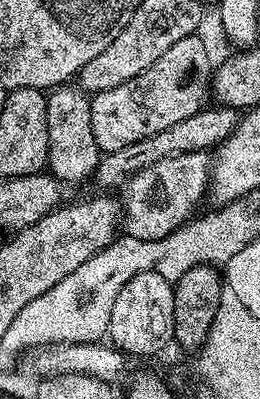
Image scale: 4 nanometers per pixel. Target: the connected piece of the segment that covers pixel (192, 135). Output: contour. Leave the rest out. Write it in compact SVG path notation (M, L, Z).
M206 106L201 111L191 114L191 118L183 122L175 122L175 126L167 126L167 130L159 130L159 134L151 134L151 138L143 138L143 142L131 142L131 146L123 146L123 150L104 153L97 164L96 183L99 182L105 187L102 189L113 190L124 184L139 170L168 156L178 156L188 152L209 152L216 149L232 134L238 121L238 109L228 106Z

